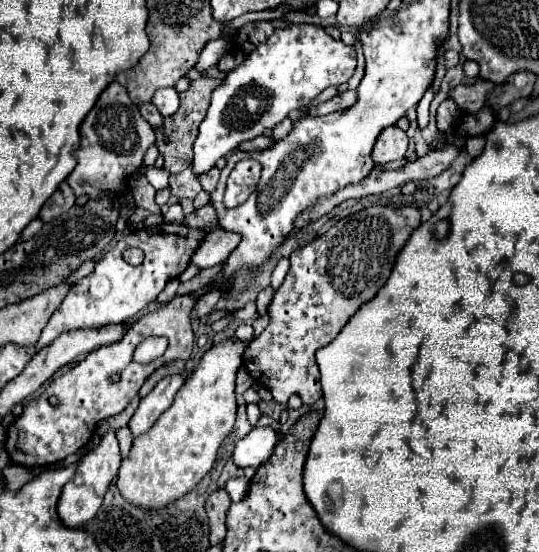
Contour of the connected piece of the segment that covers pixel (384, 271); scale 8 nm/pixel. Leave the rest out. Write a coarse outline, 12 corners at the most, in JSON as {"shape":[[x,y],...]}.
{"shape":[[370,206],[290,254],[244,350],[286,406],[388,280],[420,210]]}

